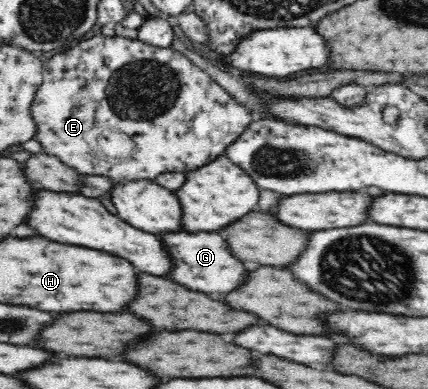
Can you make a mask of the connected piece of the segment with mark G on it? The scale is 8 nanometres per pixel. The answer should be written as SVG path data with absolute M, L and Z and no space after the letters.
M172 233L172 237L164 237L168 241L168 249L180 257L180 269L170 277L176 281L184 281L190 289L200 289L206 293L230 293L248 283L250 271L246 263L230 251L228 241L218 233Z

